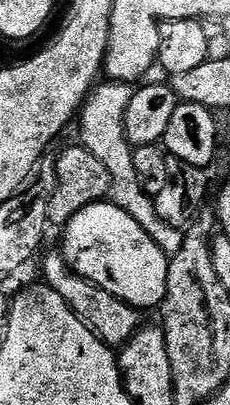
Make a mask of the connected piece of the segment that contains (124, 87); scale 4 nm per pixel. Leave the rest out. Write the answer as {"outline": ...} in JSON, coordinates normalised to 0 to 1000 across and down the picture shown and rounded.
{"outline":[[[470,195],[465,207],[448,205],[417,205],[400,217],[335,286],[357,363],[457,400],[457,420],[474,420],[483,442],[478,501],[543,519],[543,528],[561,528],[561,538],[578,538],[578,548],[596,548],[596,558],[613,558],[613,568],[630,568],[630,578],[648,578],[648,588],[665,588],[665,598],[683,598],[683,607],[700,607],[739,637],[787,617],[800,575],[691,536],[665,486],[622,467],[613,449],[596,449],[596,420],[578,420],[578,360],[543,331],[543,272],[561,272],[587,217],[543,198]]]}

